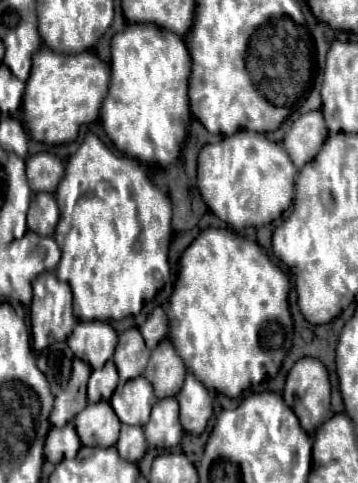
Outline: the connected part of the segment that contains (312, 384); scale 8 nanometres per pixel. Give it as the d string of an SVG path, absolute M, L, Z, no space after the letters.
M302 357L290 369L282 395L286 405L300 419L304 431L314 435L330 407L330 381L326 367L318 359Z

